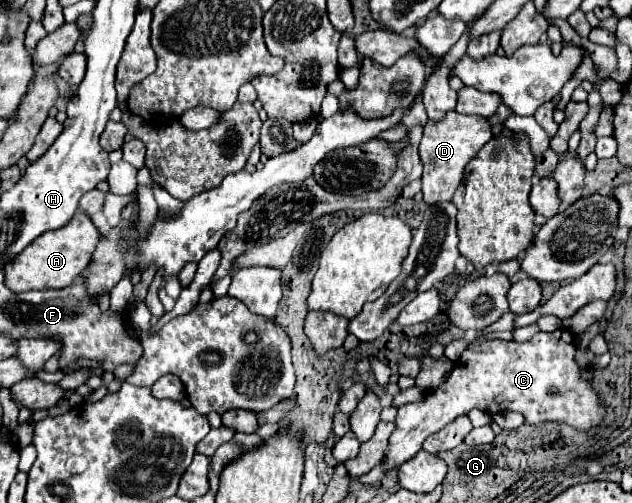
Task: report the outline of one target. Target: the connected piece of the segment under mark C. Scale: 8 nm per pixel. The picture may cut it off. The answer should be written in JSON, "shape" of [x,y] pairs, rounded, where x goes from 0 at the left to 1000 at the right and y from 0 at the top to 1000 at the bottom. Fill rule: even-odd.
{"shape":[[[888,652],[869,664],[850,660],[828,684],[786,672],[742,684],[698,767],[679,775],[666,799],[641,803],[631,811],[625,831],[625,859],[619,863],[606,907],[606,934],[616,938],[653,911],[679,863],[698,855],[717,839],[717,831],[739,823],[748,811],[767,815],[774,823],[815,815],[831,827],[834,843],[881,835],[913,855],[941,851],[954,835],[957,811],[948,803],[948,787],[941,783],[935,759],[916,748],[919,732],[910,724],[907,708],[907,664]],[[872,767],[884,775],[881,787],[869,783]]]}

